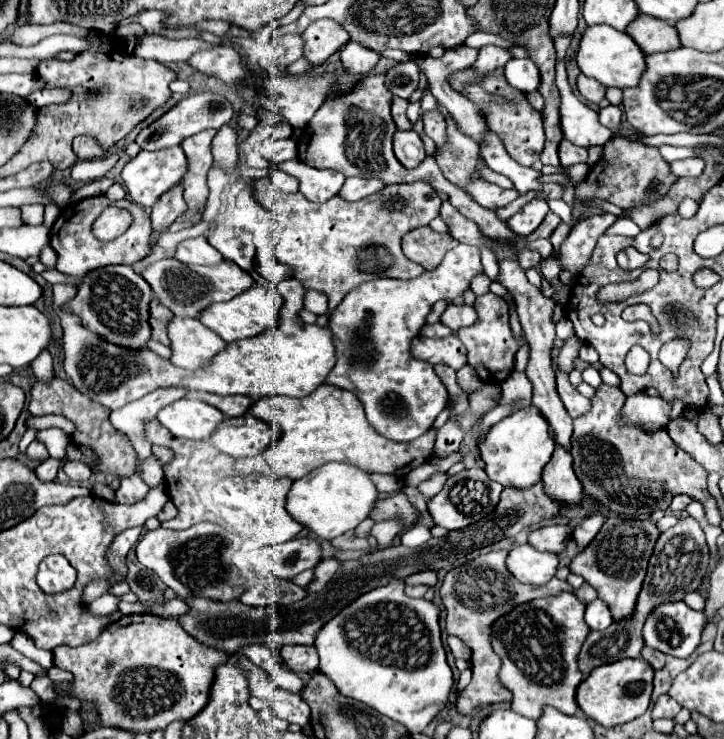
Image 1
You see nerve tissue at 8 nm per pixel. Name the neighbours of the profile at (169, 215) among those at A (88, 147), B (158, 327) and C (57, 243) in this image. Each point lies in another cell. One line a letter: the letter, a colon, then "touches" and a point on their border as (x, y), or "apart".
A: apart
B: apart
C: touches (151, 220)

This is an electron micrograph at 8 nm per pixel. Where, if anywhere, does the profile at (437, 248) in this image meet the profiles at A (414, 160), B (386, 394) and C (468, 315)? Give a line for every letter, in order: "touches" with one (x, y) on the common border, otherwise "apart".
A: apart
B: touches (442, 258)
C: apart

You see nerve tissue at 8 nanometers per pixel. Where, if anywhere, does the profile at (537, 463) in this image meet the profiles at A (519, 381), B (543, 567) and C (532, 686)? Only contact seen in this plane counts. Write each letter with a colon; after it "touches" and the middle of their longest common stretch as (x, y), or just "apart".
A: touches (523, 407)
B: apart
C: apart

